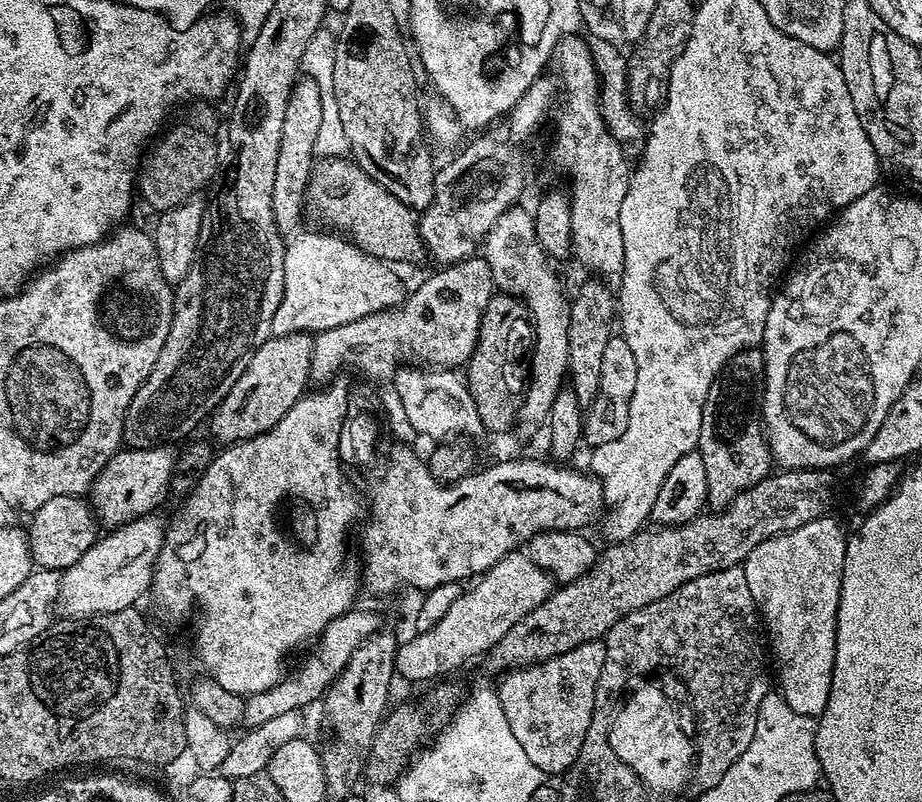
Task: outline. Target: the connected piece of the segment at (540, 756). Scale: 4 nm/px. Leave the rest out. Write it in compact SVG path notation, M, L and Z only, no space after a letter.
M595 640L574 646L574 650L566 650L566 654L558 654L541 664L527 664L525 668L505 671L499 677L501 680L496 688L496 697L500 700L502 714L506 714L506 722L510 722L510 731L514 738L518 738L522 750L526 750L530 762L534 762L534 766L549 777L559 777L567 772L578 758L582 742L586 742L586 730L590 730L594 714L594 690L598 690L598 678L605 662L606 646L603 640Z

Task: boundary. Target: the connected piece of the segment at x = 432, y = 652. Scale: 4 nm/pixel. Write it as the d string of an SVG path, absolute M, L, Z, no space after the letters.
M524 550L506 554L477 584L477 588L468 588L448 602L448 609L432 629L416 632L399 645L396 671L400 680L436 680L458 671L475 656L483 657L492 651L502 634L510 631L510 626L542 606L554 590L552 575L539 568Z

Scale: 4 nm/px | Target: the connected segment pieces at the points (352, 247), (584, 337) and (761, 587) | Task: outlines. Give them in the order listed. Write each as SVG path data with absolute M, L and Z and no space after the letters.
M303 232L293 235L284 250L284 293L282 302L278 302L278 310L274 310L273 336L289 336L291 332L319 334L334 326L346 326L346 322L354 322L363 316L372 316L375 312L395 310L404 303L406 287L391 263L369 256L343 235Z
M588 278L573 295L568 309L568 371L570 387L582 406L591 406L602 382L602 362L606 358L609 340L614 336L614 321L618 316L618 300L600 278Z
M775 536L764 544L754 546L742 565L767 639L768 636L772 639L770 652L776 655L774 676L780 679L778 691L790 710L813 718L819 718L824 713L830 698L836 653L836 619L845 562L846 545L842 548L792 548L792 540L779 540Z

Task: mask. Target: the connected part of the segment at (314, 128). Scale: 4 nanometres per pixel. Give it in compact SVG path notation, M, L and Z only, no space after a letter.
M302 78L292 88L287 103L285 121L282 124L282 139L279 143L277 169L274 176L273 209L275 224L281 235L288 236L300 227L302 212L307 201L309 178L315 161L318 131L322 126L321 90L310 78Z

